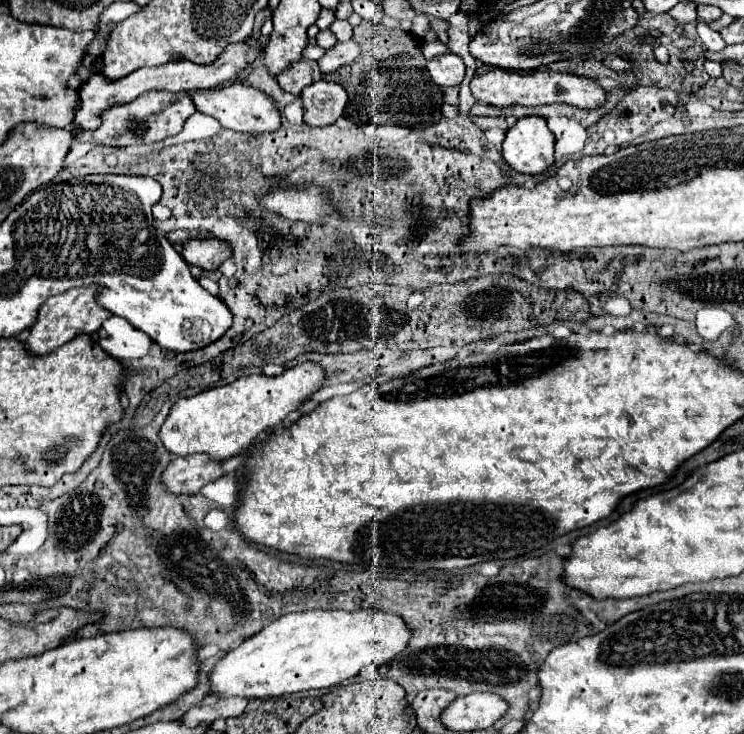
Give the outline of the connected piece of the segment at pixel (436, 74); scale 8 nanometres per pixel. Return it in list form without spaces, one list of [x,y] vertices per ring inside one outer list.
[[[453,52],[439,54],[431,60],[427,60],[427,70],[429,70],[433,82],[439,86],[459,86],[461,80],[465,78],[465,64]]]

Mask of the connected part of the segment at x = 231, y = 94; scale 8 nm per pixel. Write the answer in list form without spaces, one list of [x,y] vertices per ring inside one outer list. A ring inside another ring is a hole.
[[[231,84],[229,88],[209,88],[209,90],[189,90],[189,96],[199,112],[213,116],[221,122],[223,128],[235,130],[235,132],[249,132],[249,134],[261,134],[261,132],[275,132],[281,126],[281,116],[271,98],[257,90],[247,88],[245,84]]]

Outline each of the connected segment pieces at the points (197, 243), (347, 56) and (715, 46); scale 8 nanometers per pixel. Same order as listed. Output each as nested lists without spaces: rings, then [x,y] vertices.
[[[193,238],[185,242],[181,256],[187,262],[211,272],[217,270],[227,258],[231,258],[231,246],[227,240],[219,238]]]
[[[349,40],[349,42],[337,42],[331,50],[327,50],[323,54],[323,58],[319,60],[319,66],[321,66],[321,72],[327,74],[327,72],[335,72],[337,68],[349,64],[353,58],[357,58],[361,52],[359,48],[359,42],[357,40]]]
[[[697,18],[697,34],[699,34],[699,38],[701,38],[701,42],[703,42],[703,46],[705,48],[709,48],[709,50],[715,50],[715,52],[721,52],[727,44],[725,44],[725,40],[719,36],[719,32],[715,32],[715,30],[711,30],[701,18]]]

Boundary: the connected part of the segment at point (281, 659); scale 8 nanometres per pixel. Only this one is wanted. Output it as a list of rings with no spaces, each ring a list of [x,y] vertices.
[[[307,610],[285,614],[217,660],[209,674],[211,696],[265,700],[311,688],[333,688],[357,676],[369,664],[387,664],[407,646],[409,636],[401,616],[379,610]]]

